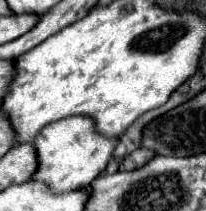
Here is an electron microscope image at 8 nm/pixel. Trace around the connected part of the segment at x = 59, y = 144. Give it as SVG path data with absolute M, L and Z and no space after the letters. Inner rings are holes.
M69 116L69 118L57 120L45 126L35 138L39 168L33 180L47 182L53 192L83 188L91 184L105 170L117 144L119 144L119 138L103 136L95 128L95 120L91 116Z

